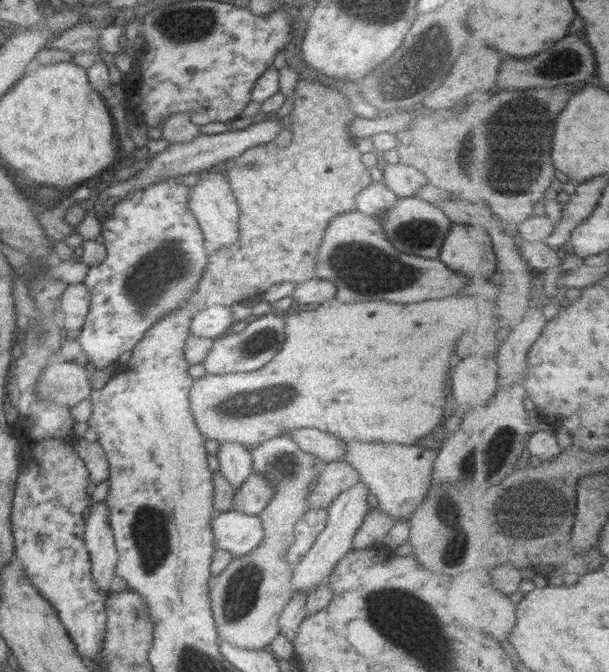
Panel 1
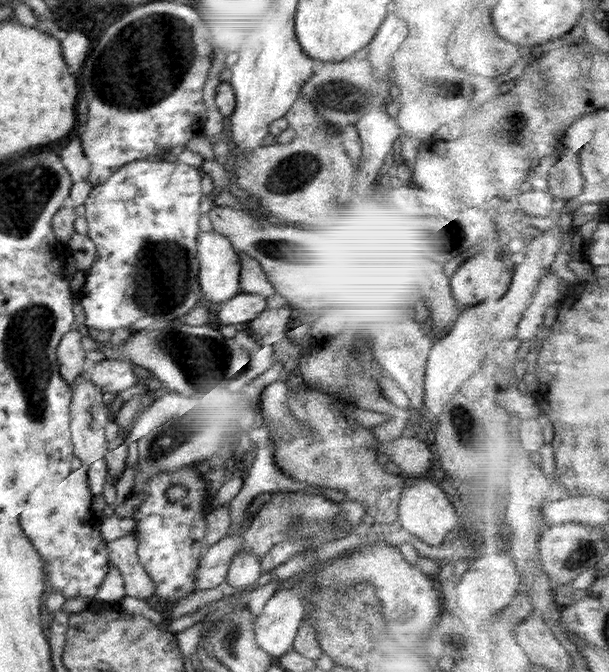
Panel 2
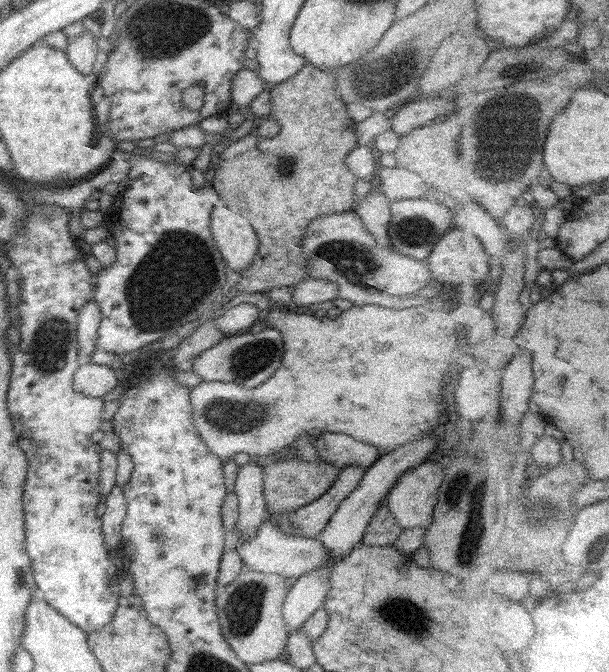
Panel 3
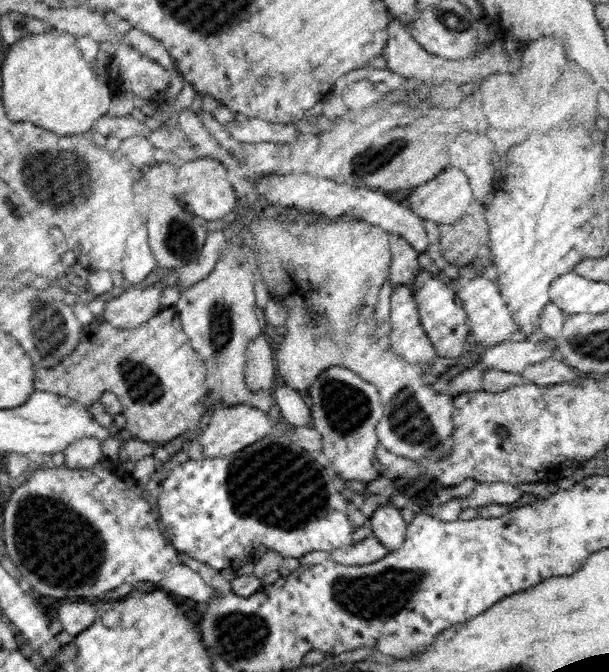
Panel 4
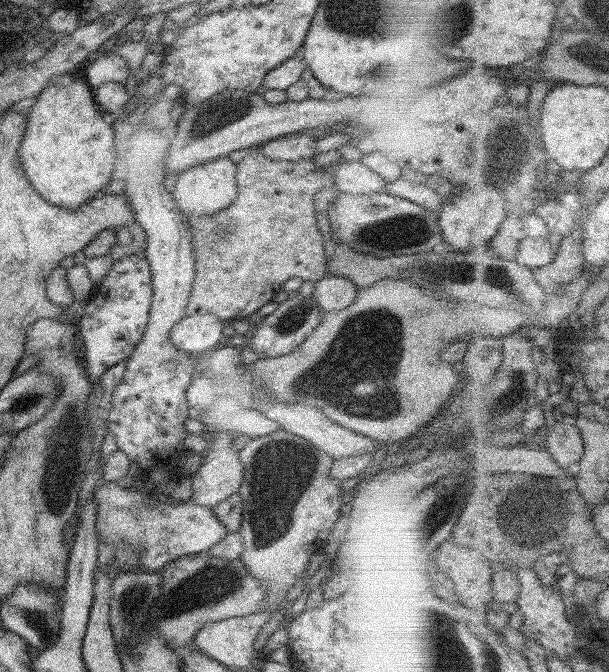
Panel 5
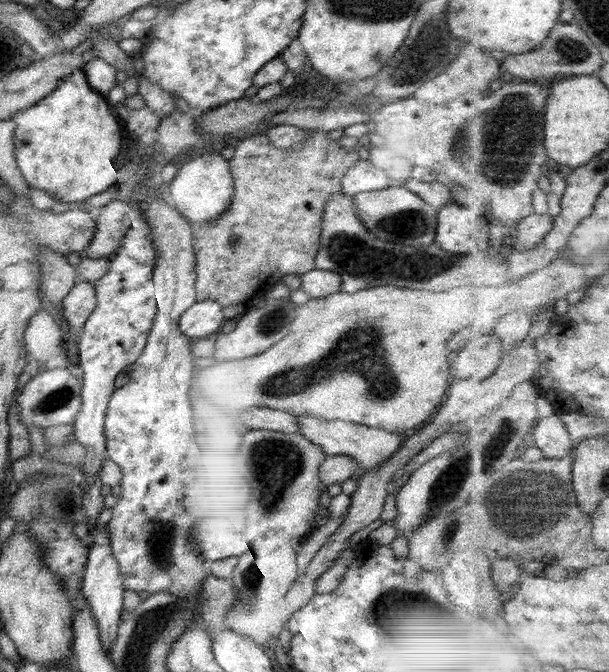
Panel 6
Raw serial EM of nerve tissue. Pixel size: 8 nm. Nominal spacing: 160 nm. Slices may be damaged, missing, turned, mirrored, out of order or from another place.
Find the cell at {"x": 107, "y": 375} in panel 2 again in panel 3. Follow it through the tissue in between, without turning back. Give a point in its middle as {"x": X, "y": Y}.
{"x": 91, "y": 380}

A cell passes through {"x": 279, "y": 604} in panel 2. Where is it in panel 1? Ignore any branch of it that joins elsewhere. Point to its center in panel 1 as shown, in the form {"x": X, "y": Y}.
{"x": 344, "y": 516}

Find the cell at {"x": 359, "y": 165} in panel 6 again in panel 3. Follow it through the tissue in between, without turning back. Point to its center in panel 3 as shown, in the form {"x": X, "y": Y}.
{"x": 373, "y": 210}

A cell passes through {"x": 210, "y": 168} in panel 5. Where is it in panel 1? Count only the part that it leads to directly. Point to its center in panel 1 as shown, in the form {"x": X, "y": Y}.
{"x": 211, "y": 201}

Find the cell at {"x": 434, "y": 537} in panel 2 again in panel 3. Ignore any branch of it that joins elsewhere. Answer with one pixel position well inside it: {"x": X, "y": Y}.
{"x": 411, "y": 501}

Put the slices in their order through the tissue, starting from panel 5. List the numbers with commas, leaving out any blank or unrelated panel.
5, 6, 1, 3, 4, 2

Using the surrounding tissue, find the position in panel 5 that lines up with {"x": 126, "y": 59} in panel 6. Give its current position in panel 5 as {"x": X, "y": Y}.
{"x": 130, "y": 68}

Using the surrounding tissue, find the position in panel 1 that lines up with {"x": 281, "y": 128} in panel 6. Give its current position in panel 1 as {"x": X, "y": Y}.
{"x": 285, "y": 137}

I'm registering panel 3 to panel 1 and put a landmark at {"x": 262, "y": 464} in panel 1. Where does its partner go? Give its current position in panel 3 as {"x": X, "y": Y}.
{"x": 273, "y": 468}

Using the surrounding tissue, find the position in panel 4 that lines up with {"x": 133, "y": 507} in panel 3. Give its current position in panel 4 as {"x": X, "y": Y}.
{"x": 510, "y": 474}

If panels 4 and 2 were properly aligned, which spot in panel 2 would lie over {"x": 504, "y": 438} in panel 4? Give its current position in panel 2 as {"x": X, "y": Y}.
{"x": 169, "y": 499}

